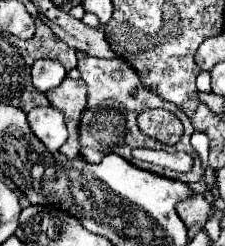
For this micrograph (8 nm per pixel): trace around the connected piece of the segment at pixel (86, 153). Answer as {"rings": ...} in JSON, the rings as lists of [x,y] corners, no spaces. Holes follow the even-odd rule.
{"rings":[[[85,56],[79,60],[77,64],[77,70],[81,72],[81,80],[87,84],[87,106],[83,108],[81,112],[81,122],[79,122],[79,152],[81,152],[81,158],[87,160],[87,162],[101,162],[103,156],[115,152],[119,156],[123,156],[127,162],[131,162],[133,166],[137,168],[143,168],[143,170],[149,170],[153,174],[159,174],[159,176],[165,176],[165,178],[171,178],[171,180],[179,180],[179,182],[185,182],[185,184],[191,184],[191,182],[199,182],[203,178],[203,170],[201,170],[201,158],[199,154],[195,152],[195,148],[191,146],[189,138],[193,134],[193,126],[189,122],[189,118],[171,102],[159,98],[159,94],[147,90],[139,76],[135,74],[133,68],[129,68],[123,60],[119,58],[113,58],[113,60],[103,60],[103,58],[93,58],[93,56]],[[149,108],[165,108],[169,112],[173,112],[185,132],[181,136],[181,140],[175,144],[175,146],[167,146],[167,144],[161,144],[159,150],[167,150],[167,152],[187,152],[193,156],[195,164],[193,164],[193,170],[187,172],[187,174],[179,174],[179,172],[173,172],[173,170],[165,170],[161,166],[153,166],[153,164],[147,164],[147,162],[139,162],[135,158],[131,158],[131,150],[133,148],[153,148],[153,140],[133,140],[133,136],[137,136],[137,126],[129,126],[129,116],[137,116],[139,112],[143,110],[149,110]]]}

